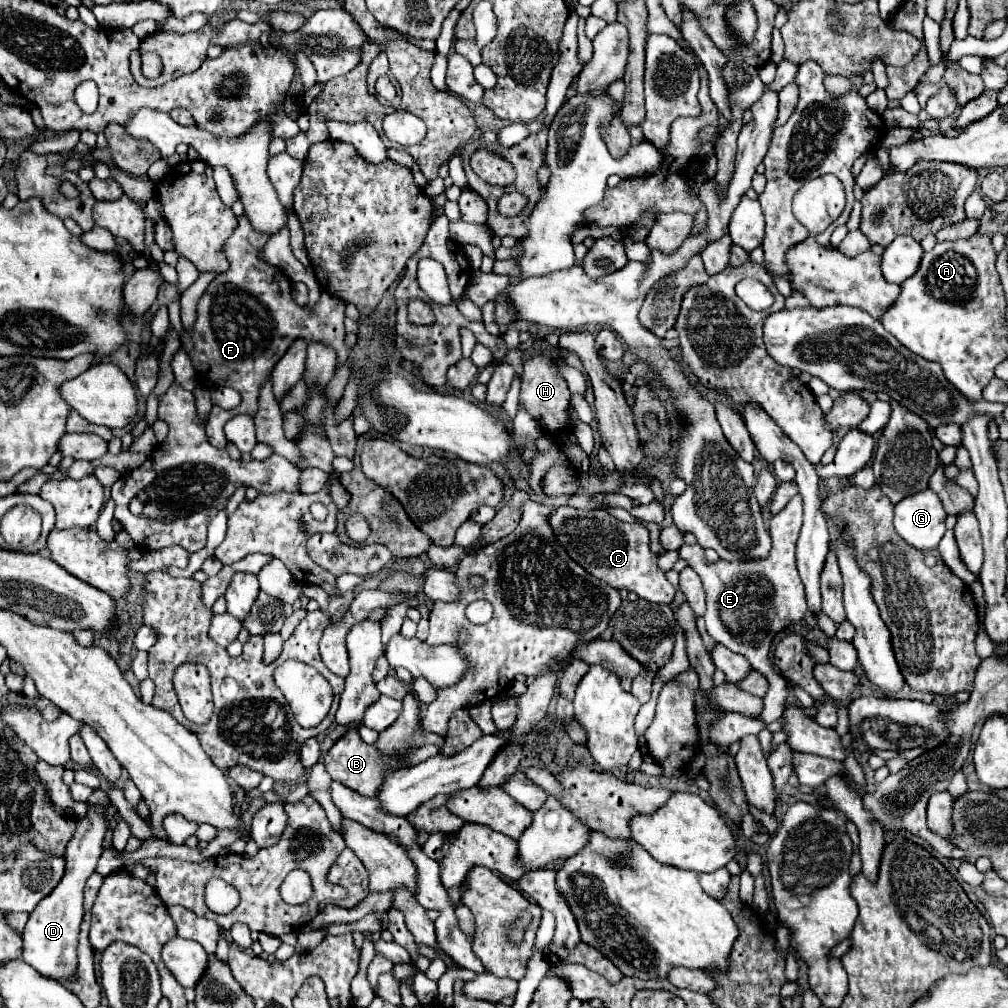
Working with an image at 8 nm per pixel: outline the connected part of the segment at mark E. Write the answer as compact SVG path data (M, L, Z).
M798 494L786 504L782 512L772 516L768 528L772 536L772 550L766 560L750 560L750 562L718 560L716 564L710 564L704 556L704 548L698 544L684 544L678 550L678 556L684 558L702 578L706 590L704 620L708 634L716 642L730 648L732 652L746 656L750 666L768 678L768 692L764 696L764 710L760 714L764 724L770 724L782 716L782 704L786 704L788 698L786 680L772 668L768 660L770 642L780 630L800 622L806 614L804 584L798 576L794 558L798 532L802 528L802 516L804 516L804 500Z

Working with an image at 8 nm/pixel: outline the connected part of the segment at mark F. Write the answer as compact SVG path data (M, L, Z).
M246 216L238 218L234 234L224 244L222 252L230 262L230 272L216 276L202 298L198 300L198 320L192 332L182 332L182 344L188 350L194 368L214 380L222 382L242 394L242 402L234 410L224 410L213 406L210 420L206 424L206 434L210 444L224 448L224 424L236 414L254 414L258 408L258 392L262 380L268 378L274 364L284 356L286 348L298 336L306 340L320 340L336 348L338 362L350 358L350 350L344 342L344 308L346 304L324 292L316 302L316 312L302 308L292 298L292 282L288 276L262 260L262 248L268 242L266 232L256 232Z

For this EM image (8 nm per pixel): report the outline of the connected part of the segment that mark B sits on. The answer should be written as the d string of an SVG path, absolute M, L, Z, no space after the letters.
M352 726L338 742L334 742L334 746L326 752L326 756L322 758L324 766L326 766L326 772L332 776L332 780L338 780L340 784L356 790L358 794L364 794L364 796L374 796L378 786L382 784L382 756L380 752L366 744L360 734L358 734L358 728Z

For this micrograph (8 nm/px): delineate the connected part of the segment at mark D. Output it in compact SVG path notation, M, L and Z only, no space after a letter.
M102 806L96 810L88 810L84 820L78 820L78 830L76 836L70 840L66 846L66 870L58 886L42 900L34 912L30 914L26 926L24 926L24 962L32 964L38 972L44 976L56 978L56 980L76 980L76 966L78 966L78 956L76 956L76 946L78 946L78 934L80 934L80 922L82 922L82 890L86 878L96 870L98 858L102 854L102 842L106 834L106 822L104 822L104 812Z

